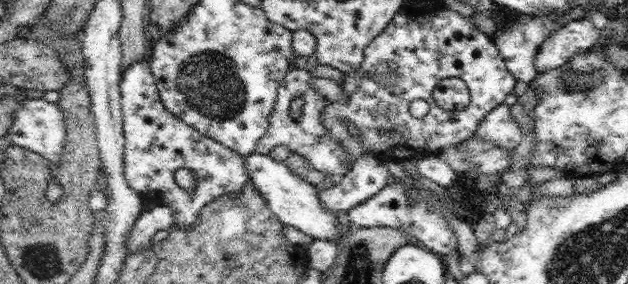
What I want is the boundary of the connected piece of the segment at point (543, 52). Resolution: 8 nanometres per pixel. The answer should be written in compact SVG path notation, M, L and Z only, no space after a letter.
M588 16L572 20L544 40L537 52L535 69L540 73L561 67L575 54L594 49L602 40L603 35Z

